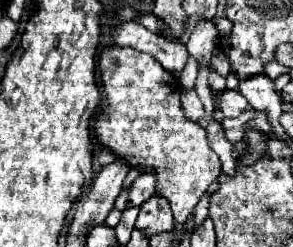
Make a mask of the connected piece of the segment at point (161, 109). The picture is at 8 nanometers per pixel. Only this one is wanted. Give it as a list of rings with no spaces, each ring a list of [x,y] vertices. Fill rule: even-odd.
[[[117,44],[107,46],[99,56],[99,72],[101,72],[103,92],[105,92],[105,104],[101,112],[97,114],[97,120],[93,126],[95,138],[105,148],[109,148],[117,158],[123,158],[131,168],[141,166],[143,172],[155,172],[157,176],[155,194],[163,196],[169,202],[175,224],[177,226],[185,224],[185,220],[189,218],[189,214],[193,212],[201,196],[207,192],[209,184],[217,180],[221,162],[219,162],[219,156],[209,148],[205,130],[183,114],[181,100],[179,100],[183,86],[153,56],[143,54],[129,46],[117,46]]]

